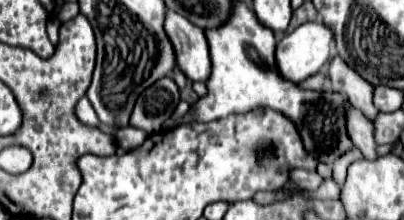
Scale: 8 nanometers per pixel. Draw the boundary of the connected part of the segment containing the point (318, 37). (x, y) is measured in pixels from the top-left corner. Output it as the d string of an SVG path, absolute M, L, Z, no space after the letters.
M306 22L302 26L298 26L294 32L286 34L280 40L280 44L276 44L274 58L276 58L278 72L288 82L302 82L302 80L306 80L308 76L320 72L322 66L330 60L330 56L332 56L332 50L330 50L332 42L334 42L334 36L330 34L330 30L322 22Z

